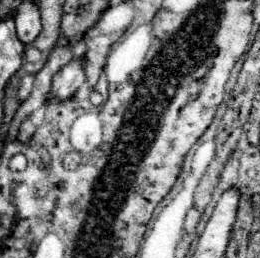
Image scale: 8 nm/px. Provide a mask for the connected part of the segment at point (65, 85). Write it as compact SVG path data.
M75 57L71 63L61 67L53 77L51 87L51 99L69 99L75 95L75 91L87 81L85 75L85 57Z

